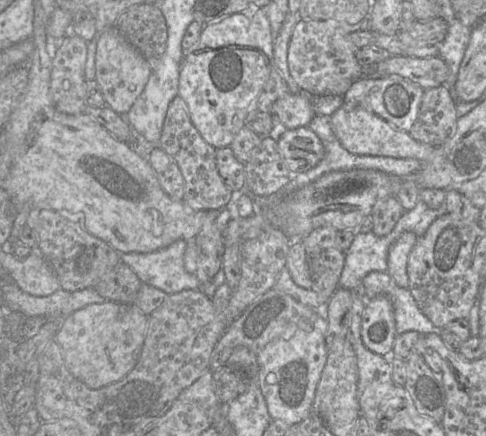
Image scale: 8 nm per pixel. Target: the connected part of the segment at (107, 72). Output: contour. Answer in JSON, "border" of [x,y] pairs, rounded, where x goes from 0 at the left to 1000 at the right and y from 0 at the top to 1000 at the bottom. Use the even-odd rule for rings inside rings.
{"border":[[[230,57],[202,80],[195,156],[195,183],[210,206],[218,241],[247,266],[257,266],[307,183],[311,156],[302,138]]]}

